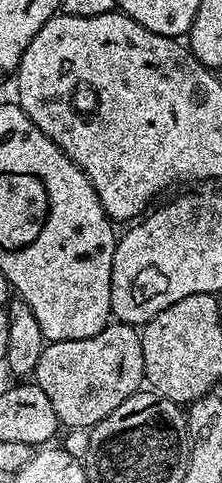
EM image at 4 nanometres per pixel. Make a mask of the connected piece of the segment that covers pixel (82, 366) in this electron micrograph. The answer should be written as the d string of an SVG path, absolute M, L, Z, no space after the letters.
M107 323L96 335L75 341L52 341L42 346L42 354L32 374L33 384L48 395L59 422L70 429L89 430L112 415L124 399L143 388L144 351L139 330L132 325Z

